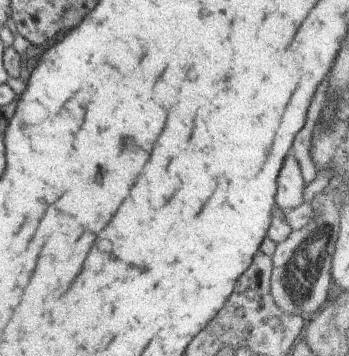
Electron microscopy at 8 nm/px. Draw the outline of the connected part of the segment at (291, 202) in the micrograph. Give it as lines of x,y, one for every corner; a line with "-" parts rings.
288,156
284,166
282,166
280,178
278,178
278,194
276,194
275,206
283,212
300,206
304,202
304,186
298,161
296,158

